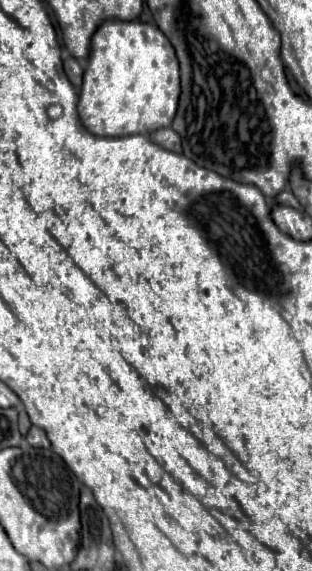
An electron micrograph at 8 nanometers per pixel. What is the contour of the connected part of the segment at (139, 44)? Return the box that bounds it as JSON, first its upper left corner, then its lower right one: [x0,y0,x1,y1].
[78,21,180,137]

